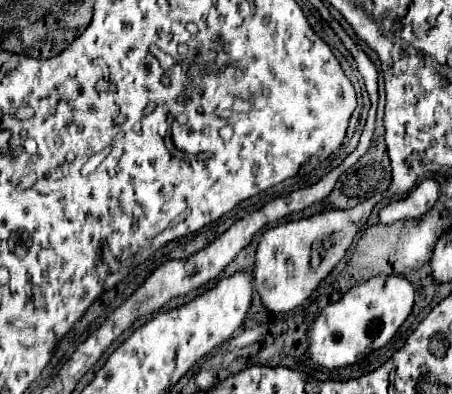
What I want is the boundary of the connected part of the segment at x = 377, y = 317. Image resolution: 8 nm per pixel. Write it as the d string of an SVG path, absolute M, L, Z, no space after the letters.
M378 275L360 283L316 317L308 335L310 357L328 369L364 361L372 349L382 349L394 337L400 325L408 319L412 305L414 287L400 275Z

